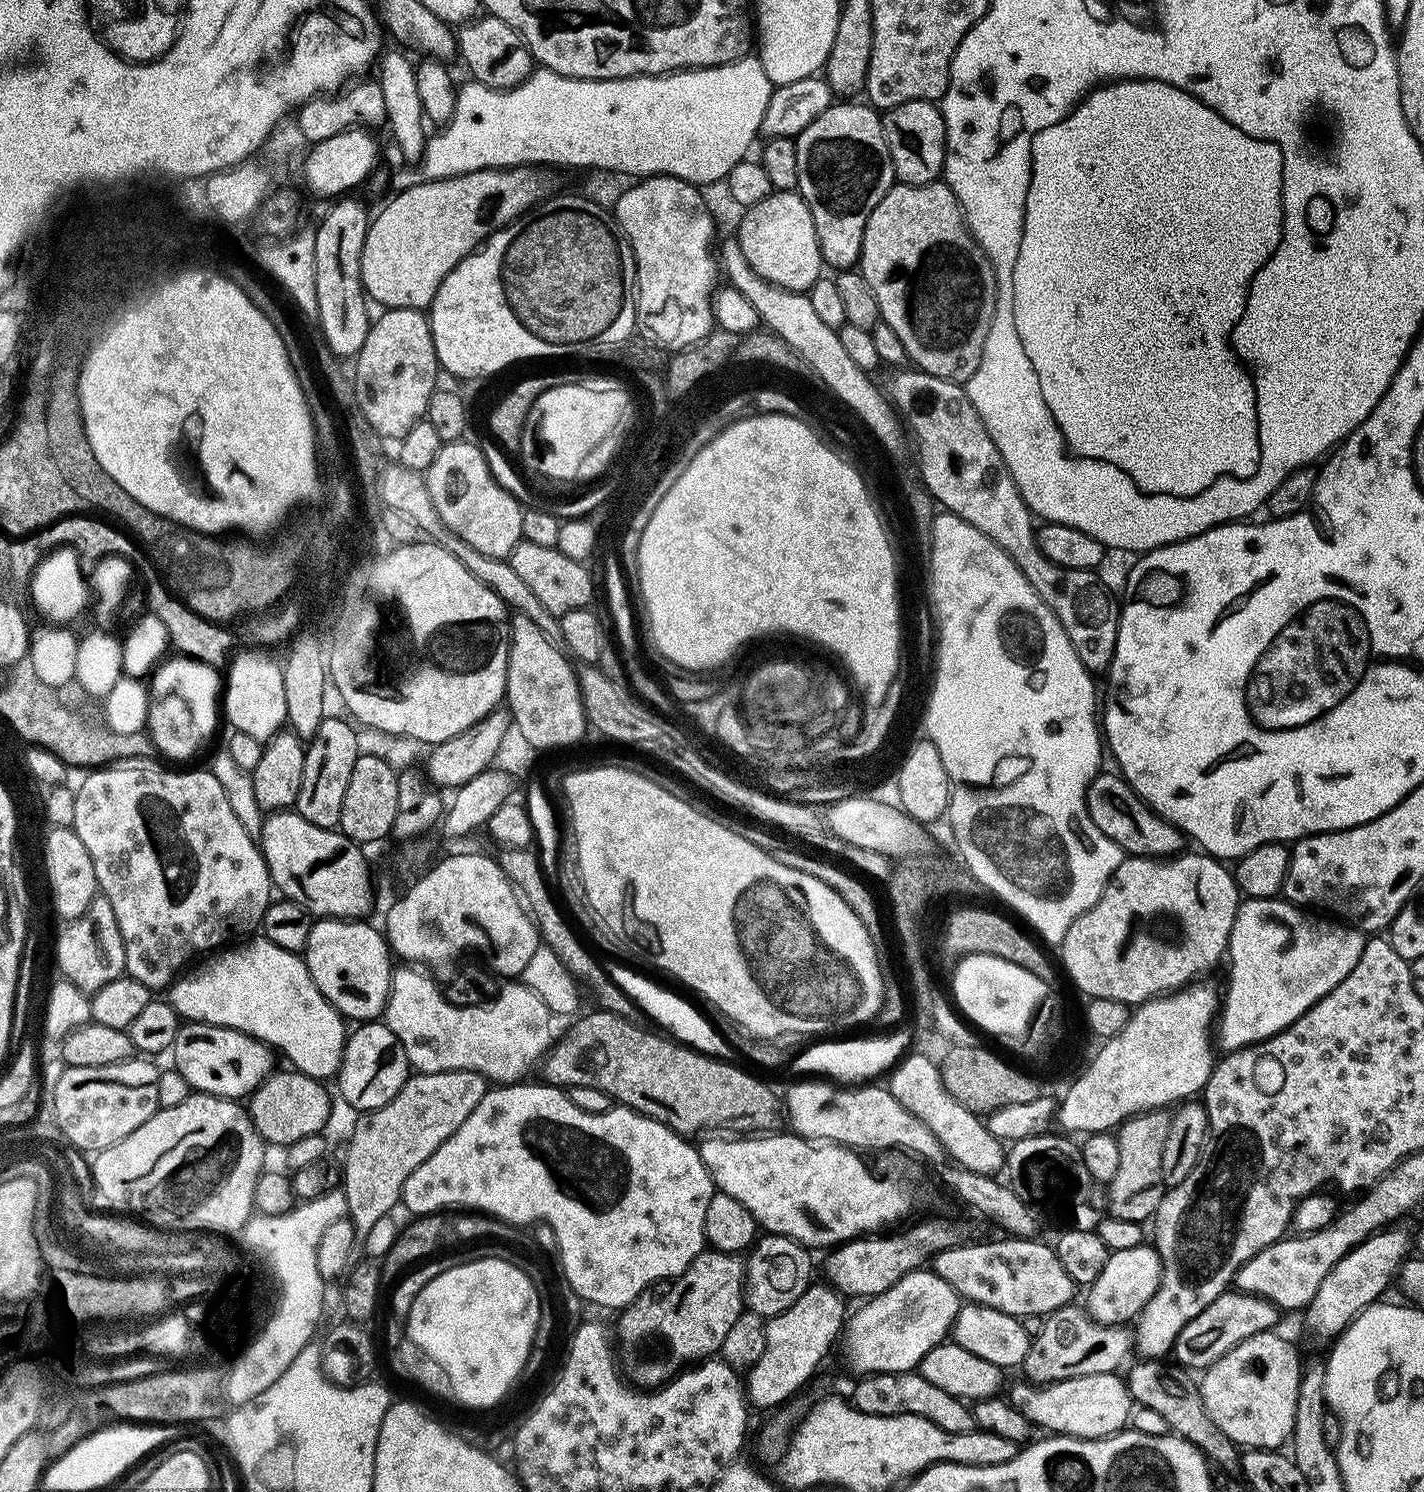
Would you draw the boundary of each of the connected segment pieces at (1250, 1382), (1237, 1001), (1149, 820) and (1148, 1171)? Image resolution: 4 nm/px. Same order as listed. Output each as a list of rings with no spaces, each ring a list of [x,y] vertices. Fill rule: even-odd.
[[[1275,1331],[1263,1332],[1254,1338],[1250,1338],[1246,1342],[1242,1342],[1234,1350],[1230,1350],[1230,1354],[1226,1354],[1219,1360],[1213,1368],[1207,1369],[1203,1373],[1204,1384],[1199,1385],[1200,1396],[1204,1399],[1206,1410],[1210,1414],[1210,1418],[1214,1422],[1214,1426],[1218,1426],[1218,1430],[1222,1430],[1222,1434],[1226,1434],[1226,1438],[1233,1444],[1244,1450],[1280,1450],[1285,1447],[1292,1439],[1292,1432],[1296,1428],[1296,1415],[1298,1414],[1298,1398],[1300,1397],[1300,1382],[1302,1379],[1302,1368],[1300,1372],[1300,1356],[1296,1353],[1296,1348],[1288,1340],[1276,1336]]]
[[[1283,898],[1245,899],[1236,915],[1232,940],[1226,953],[1227,959],[1232,959],[1232,977],[1228,980],[1228,996],[1226,992],[1222,1000],[1222,1015],[1218,1020],[1219,1047],[1224,1047],[1223,1051],[1228,1054],[1255,1048],[1257,1044],[1264,1044],[1292,1024],[1297,1024],[1319,1000],[1329,996],[1335,988],[1342,986],[1342,982],[1346,982],[1346,978],[1350,978],[1358,962],[1362,962],[1365,943],[1365,933],[1360,929],[1309,914]]]
[[[1101,774],[1094,777],[1088,788],[1088,813],[1094,826],[1098,826],[1098,830],[1102,830],[1106,838],[1124,849],[1129,857],[1172,858],[1185,851],[1184,833],[1157,816],[1119,774]]]
[[[1123,1124],[1116,1130],[1116,1139],[1120,1148],[1120,1167],[1116,1177],[1106,1186],[1109,1217],[1113,1220],[1134,1222],[1143,1225],[1153,1221],[1165,1198],[1165,1191],[1159,1190],[1162,1157],[1166,1152],[1167,1125],[1134,1126]]]

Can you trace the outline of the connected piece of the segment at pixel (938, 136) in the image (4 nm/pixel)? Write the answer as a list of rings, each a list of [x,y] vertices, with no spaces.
[[[933,101],[906,102],[891,109],[883,122],[897,181],[936,182],[943,177],[944,162],[948,159],[948,131],[943,111]]]

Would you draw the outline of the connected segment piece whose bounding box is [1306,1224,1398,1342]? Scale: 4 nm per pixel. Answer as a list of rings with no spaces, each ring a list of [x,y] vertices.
[[[1387,1224],[1381,1232],[1371,1236],[1364,1244],[1356,1247],[1322,1282],[1314,1302],[1306,1310],[1308,1324],[1329,1342],[1335,1341],[1344,1335],[1356,1319],[1361,1316],[1366,1309],[1381,1299],[1380,1296],[1388,1287],[1395,1285],[1398,1280],[1398,1261],[1396,1262],[1396,1224]]]

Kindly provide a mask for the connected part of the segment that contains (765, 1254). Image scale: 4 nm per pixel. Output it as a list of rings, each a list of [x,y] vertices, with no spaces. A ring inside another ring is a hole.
[[[768,1234],[751,1249],[751,1256],[752,1261],[749,1259],[746,1264],[746,1304],[751,1311],[753,1308],[763,1318],[781,1316],[813,1287],[813,1253],[803,1244],[797,1244],[785,1236]]]

